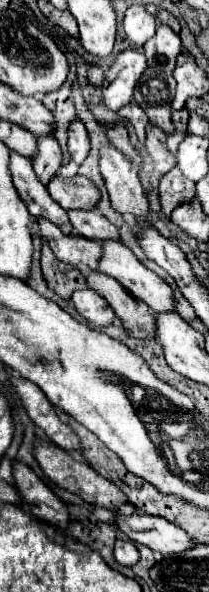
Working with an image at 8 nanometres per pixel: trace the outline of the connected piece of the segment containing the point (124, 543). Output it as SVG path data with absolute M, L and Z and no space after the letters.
M119 539L115 543L115 559L117 563L125 565L125 567L131 567L139 561L139 551L135 549L133 541L127 541L127 539Z

